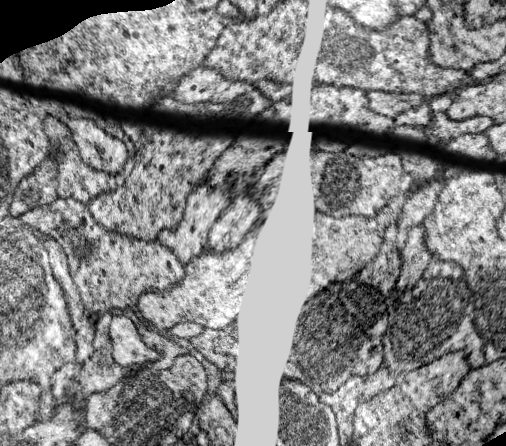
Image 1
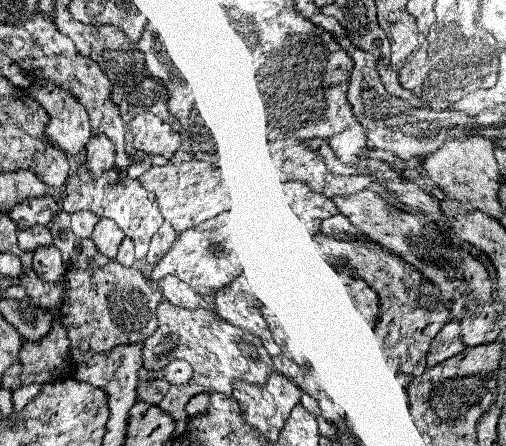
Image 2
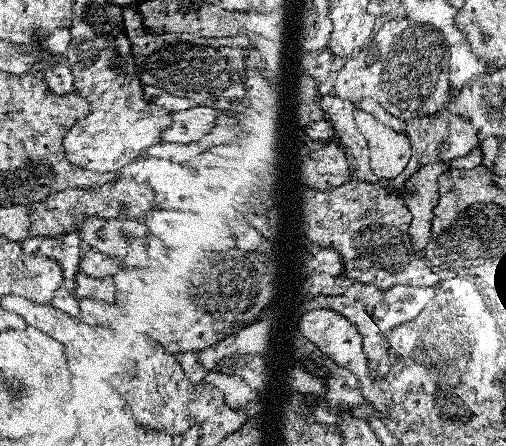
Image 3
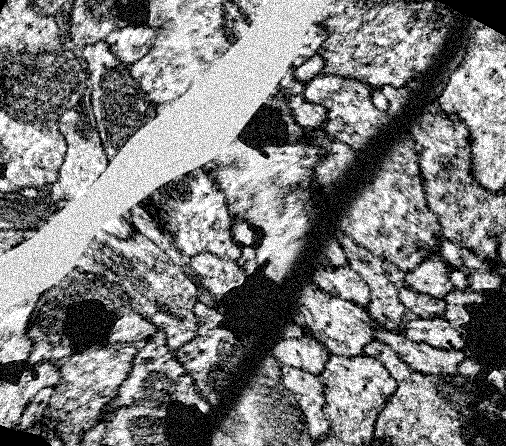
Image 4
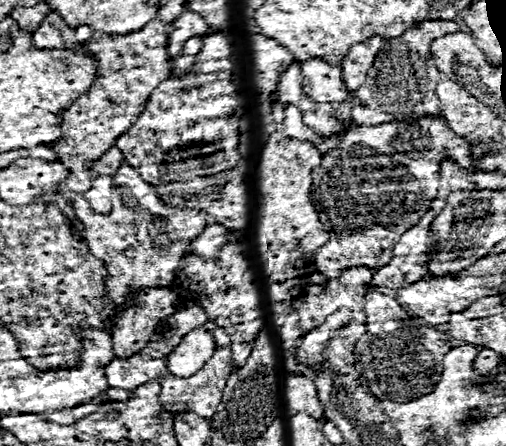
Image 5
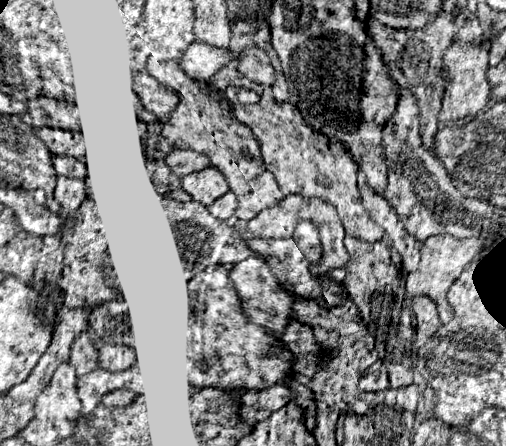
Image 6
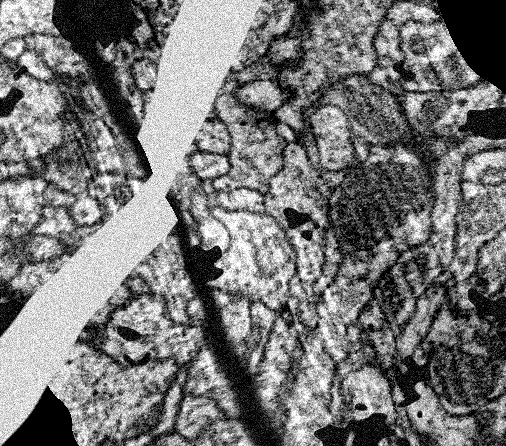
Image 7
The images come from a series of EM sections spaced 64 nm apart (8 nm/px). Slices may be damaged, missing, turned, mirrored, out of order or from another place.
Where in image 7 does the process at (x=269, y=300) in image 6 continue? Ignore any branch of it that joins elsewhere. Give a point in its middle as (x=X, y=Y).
(x=215, y=238)

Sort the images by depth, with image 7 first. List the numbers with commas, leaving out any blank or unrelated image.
7, 2, 6, 4, 5, 3, 1

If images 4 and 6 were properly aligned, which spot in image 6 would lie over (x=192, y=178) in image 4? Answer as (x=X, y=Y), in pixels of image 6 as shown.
(x=366, y=305)

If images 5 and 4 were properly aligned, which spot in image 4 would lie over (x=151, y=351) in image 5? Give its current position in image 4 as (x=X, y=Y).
(x=222, y=37)

